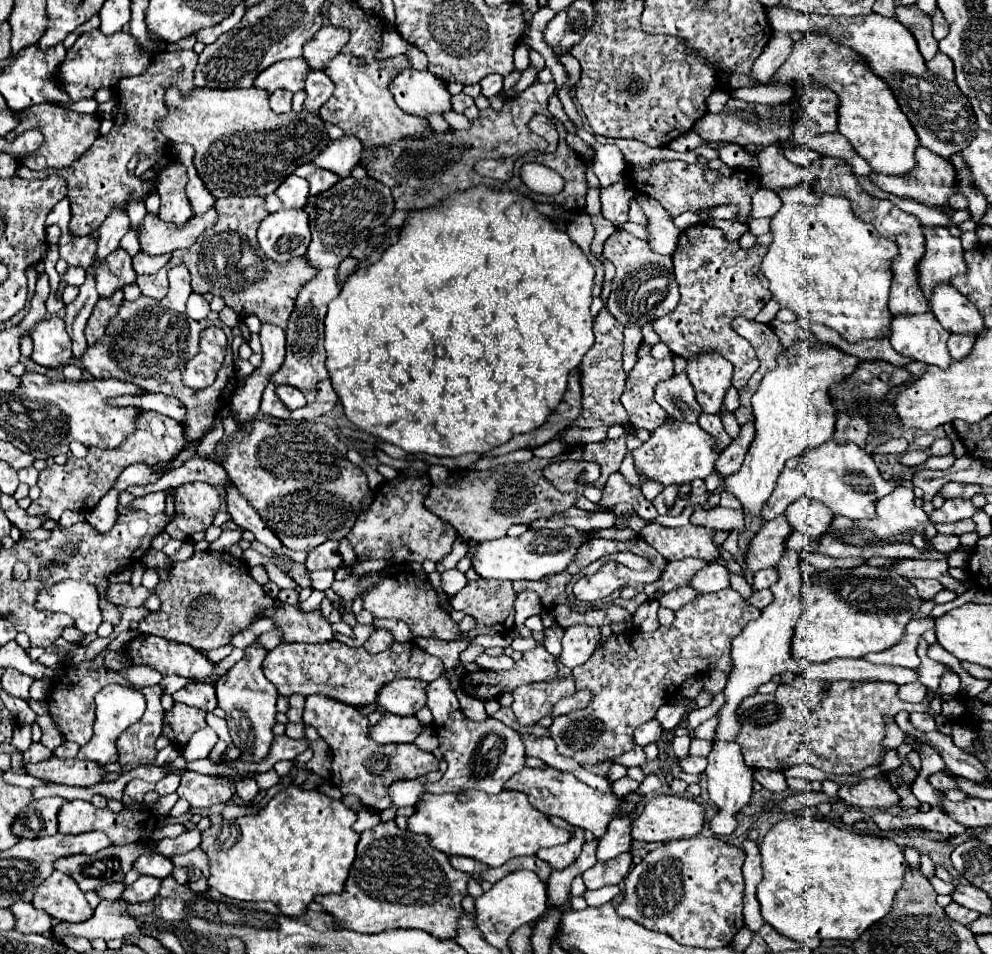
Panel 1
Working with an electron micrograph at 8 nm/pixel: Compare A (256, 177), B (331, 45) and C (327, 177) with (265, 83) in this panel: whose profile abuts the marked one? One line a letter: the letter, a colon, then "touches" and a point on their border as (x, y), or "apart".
A: touches (262, 90)
B: touches (306, 62)
C: apart

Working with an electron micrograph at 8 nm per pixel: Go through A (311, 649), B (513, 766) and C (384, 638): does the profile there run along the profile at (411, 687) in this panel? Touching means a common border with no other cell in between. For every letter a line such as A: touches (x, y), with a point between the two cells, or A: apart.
A: touches (399, 678)
B: touches (425, 694)
C: apart

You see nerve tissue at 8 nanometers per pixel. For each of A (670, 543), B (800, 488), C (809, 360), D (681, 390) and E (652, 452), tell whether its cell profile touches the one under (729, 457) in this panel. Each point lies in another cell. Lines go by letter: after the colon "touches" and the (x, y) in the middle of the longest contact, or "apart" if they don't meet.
A: apart
B: apart
C: touches (746, 451)
D: apart
E: touches (716, 461)

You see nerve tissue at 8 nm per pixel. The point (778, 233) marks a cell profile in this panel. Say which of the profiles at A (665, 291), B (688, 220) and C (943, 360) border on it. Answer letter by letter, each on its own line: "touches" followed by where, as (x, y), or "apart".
A: apart
B: apart
C: touches (890, 326)

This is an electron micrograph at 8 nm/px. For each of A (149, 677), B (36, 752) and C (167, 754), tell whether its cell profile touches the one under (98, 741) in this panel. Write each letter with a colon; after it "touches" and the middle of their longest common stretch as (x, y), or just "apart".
A: touches (135, 686)
B: apart
C: apart

